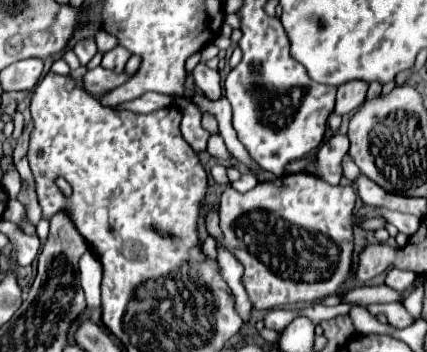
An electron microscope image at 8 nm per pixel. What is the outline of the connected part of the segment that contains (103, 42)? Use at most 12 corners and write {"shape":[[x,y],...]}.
{"shape":[[96,33],[100,53],[108,53],[118,45],[114,37]]}

